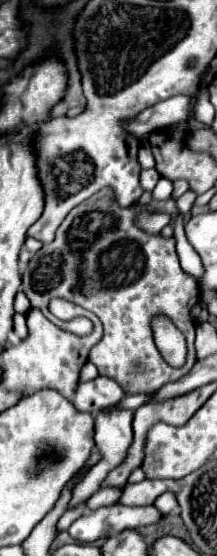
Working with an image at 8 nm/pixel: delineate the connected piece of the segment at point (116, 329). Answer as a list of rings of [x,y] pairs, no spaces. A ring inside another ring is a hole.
[[[102,190],[84,200],[66,216],[56,232],[56,240],[30,258],[22,284],[32,306],[40,308],[52,324],[58,324],[58,318],[48,310],[48,294],[66,296],[66,300],[92,310],[104,324],[104,338],[90,350],[88,361],[102,376],[118,380],[126,394],[148,394],[170,380],[178,380],[178,376],[184,376],[196,362],[196,324],[190,312],[200,302],[200,284],[182,270],[174,238],[150,236],[134,226],[136,210],[138,206],[118,208],[110,190]],[[154,316],[170,318],[184,334],[188,344],[184,366],[174,368],[162,358],[152,336]]]

